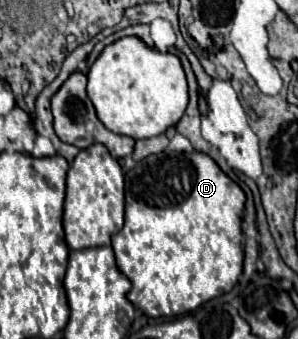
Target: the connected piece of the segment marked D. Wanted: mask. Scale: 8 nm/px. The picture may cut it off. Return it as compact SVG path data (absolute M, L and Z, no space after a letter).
M161 152L143 158L125 174L125 226L113 236L117 268L131 282L129 302L145 316L181 316L229 292L243 270L241 214L245 192L203 152Z

